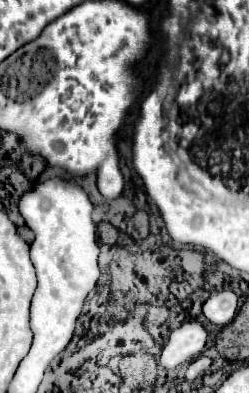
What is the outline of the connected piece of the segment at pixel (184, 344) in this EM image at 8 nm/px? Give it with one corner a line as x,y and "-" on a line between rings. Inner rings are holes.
187,321
171,331
159,363
167,371
175,369
177,365
189,363
203,353
205,343
207,343
207,329
199,321

